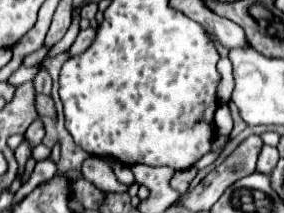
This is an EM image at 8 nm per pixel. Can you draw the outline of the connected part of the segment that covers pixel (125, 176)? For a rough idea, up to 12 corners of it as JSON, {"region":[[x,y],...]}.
{"region":[[105,158],[111,164],[115,176],[123,184],[135,182],[131,168],[123,168],[113,158]]}

